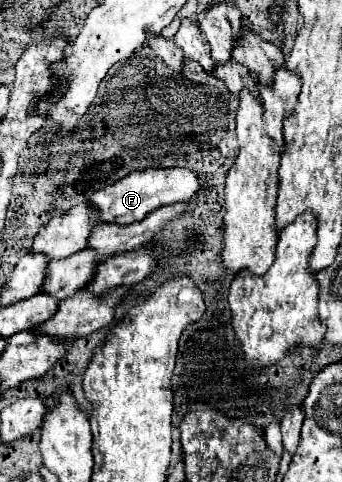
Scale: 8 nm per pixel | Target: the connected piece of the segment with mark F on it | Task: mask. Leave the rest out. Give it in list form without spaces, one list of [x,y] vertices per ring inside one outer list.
[[[145,169],[145,171],[133,171],[125,179],[93,193],[89,199],[89,205],[97,209],[97,223],[115,223],[115,225],[129,225],[135,221],[143,221],[151,211],[181,203],[191,199],[191,195],[199,189],[203,179],[199,179],[193,171],[189,169]]]

